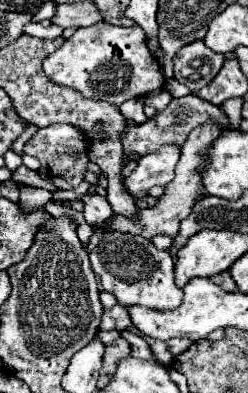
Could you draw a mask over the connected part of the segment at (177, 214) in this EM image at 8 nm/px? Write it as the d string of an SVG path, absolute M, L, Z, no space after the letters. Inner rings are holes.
M203 123L203 125L195 127L181 147L181 159L175 168L175 179L167 185L165 195L159 199L159 205L155 205L151 209L139 209L135 217L113 215L103 225L93 227L93 231L101 231L101 233L117 231L117 233L127 233L127 235L141 235L145 239L151 239L159 233L175 237L179 231L179 223L191 213L191 207L199 199L203 199L203 183L199 181L199 169L203 169L203 165L207 165L207 151L211 149L211 143L219 135L221 135L221 129L215 123Z

